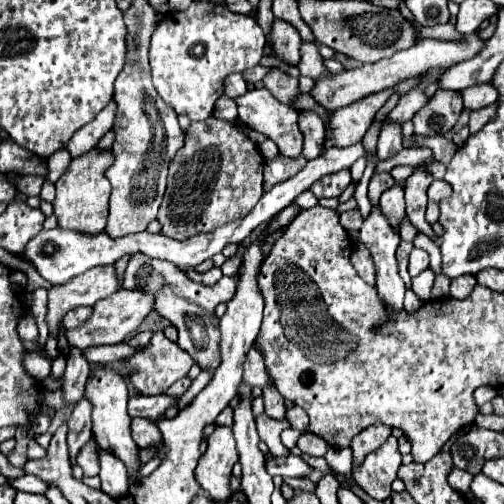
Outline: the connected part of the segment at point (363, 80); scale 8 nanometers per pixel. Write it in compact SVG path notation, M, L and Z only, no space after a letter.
M463 34L461 40L435 40L435 38L421 38L411 48L395 52L391 58L379 60L375 64L363 64L355 70L345 70L341 74L331 74L315 80L315 88L311 96L325 108L325 110L339 110L341 106L347 106L351 102L357 102L365 96L371 96L373 92L383 92L385 88L393 88L393 84L399 84L401 80L423 76L431 70L445 70L459 62L471 60L481 52L485 46L485 40L481 40L477 34Z

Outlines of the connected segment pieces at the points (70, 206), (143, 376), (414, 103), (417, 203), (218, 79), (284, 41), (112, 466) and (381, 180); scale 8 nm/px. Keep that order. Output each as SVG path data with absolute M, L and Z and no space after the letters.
M97 146L71 160L65 174L55 182L57 196L53 200L53 208L55 208L55 216L59 218L61 228L91 232L91 234L97 234L105 228L107 208L109 208L109 194L111 194L111 184L105 178L105 170L111 164L113 164L111 148L101 150Z
M155 332L151 336L149 344L139 348L131 358L127 358L123 362L123 366L129 372L129 382L135 388L135 392L139 392L143 396L155 396L155 394L165 392L179 378L187 376L189 368L193 366L193 358L189 356L189 352L179 348L177 342L171 342L163 332Z
M413 90L407 92L405 96L401 96L399 104L385 116L385 120L397 120L399 124L405 124L413 118L413 114L427 102L427 96L421 90Z
M415 168L415 172L405 182L405 202L407 202L407 218L409 222L429 238L435 238L431 224L425 220L427 208L427 188L433 182L433 174L425 168Z
M193 2L185 12L167 14L151 36L153 86L159 92L159 96L165 100L165 104L169 104L177 112L177 116L185 114L193 122L205 120L213 114L215 102L223 94L223 80L233 72L245 72L257 66L259 60L263 58L265 42L267 42L265 34L253 16L231 12L227 6L219 6L219 4L209 6L209 2Z
M275 20L273 22L273 32L271 32L271 44L273 44L273 54L275 58L297 66L297 58L299 58L299 42L301 36L297 32L295 26L283 22L283 20Z
M99 450L99 460L101 460L101 490L111 496L115 502L125 498L129 494L129 480L127 480L127 468L117 460L111 452Z
M387 172L375 174L375 176L371 178L371 182L369 182L369 200L371 200L373 204L377 204L377 202L379 202L379 196L381 196L387 188L391 188L393 184L397 184L397 182L395 182L393 176L389 176Z

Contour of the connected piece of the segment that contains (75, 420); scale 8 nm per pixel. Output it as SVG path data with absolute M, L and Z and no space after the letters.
M83 398L75 410L73 416L67 422L69 432L67 432L67 444L69 444L69 458L71 464L75 464L75 458L83 444L91 438L91 404L87 398Z

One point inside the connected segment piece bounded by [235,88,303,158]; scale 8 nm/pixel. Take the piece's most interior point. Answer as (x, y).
(259, 109)

